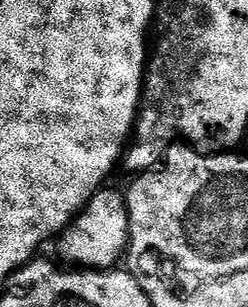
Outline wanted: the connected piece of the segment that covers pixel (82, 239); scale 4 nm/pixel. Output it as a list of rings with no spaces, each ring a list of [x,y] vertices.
[[[101,189],[83,211],[64,228],[59,236],[60,255],[65,264],[76,269],[112,269],[125,258],[128,249],[128,200],[125,192]]]

